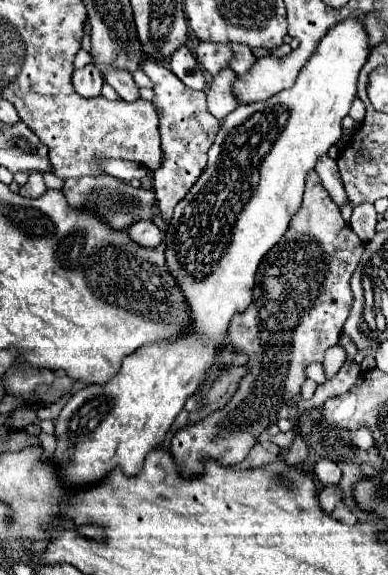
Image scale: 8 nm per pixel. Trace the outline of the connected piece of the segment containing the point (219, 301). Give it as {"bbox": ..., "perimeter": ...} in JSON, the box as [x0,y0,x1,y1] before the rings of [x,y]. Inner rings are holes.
{"bbox":[54,19,368,487],"perimeter":[[[352,19],[342,21],[324,35],[316,53],[302,67],[292,89],[280,91],[268,101],[240,105],[222,121],[216,141],[208,151],[204,173],[188,191],[186,199],[178,203],[164,233],[166,267],[186,297],[190,325],[176,341],[150,343],[134,351],[134,355],[126,355],[114,379],[104,385],[88,385],[68,399],[58,415],[54,431],[58,437],[54,459],[60,465],[66,485],[86,487],[104,479],[114,467],[122,467],[126,475],[136,475],[142,469],[146,453],[164,441],[166,431],[182,411],[186,399],[200,387],[206,371],[218,361],[230,319],[240,311],[246,311],[252,303],[258,263],[286,233],[292,215],[302,203],[306,175],[332,145],[346,141],[340,123],[348,115],[356,97],[358,73],[368,55],[368,41],[362,25]]]}

